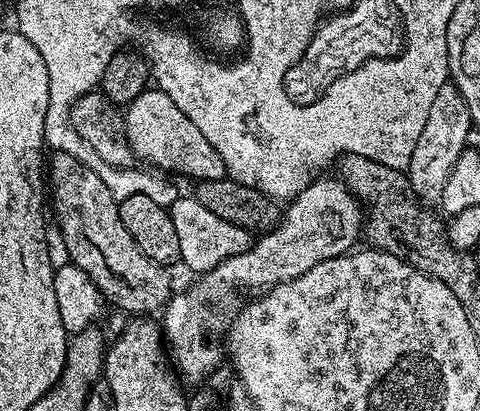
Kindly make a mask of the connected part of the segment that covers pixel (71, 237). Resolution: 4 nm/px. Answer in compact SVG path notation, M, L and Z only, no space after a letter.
M59 151L55 158L49 161L49 201L55 204L54 224L61 231L65 239L65 247L69 247L71 264L81 267L89 279L98 287L108 302L111 301L119 309L131 313L127 315L155 315L166 306L173 296L171 289L171 277L164 266L159 265L153 259L149 259L133 243L133 235L125 231L125 223L121 223L119 214L119 201L111 194L111 189L90 169L82 165L71 151Z

